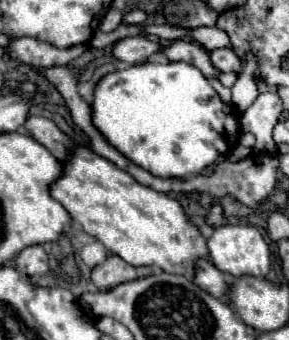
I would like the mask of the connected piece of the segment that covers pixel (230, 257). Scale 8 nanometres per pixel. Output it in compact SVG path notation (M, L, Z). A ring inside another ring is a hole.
M223 224L207 240L207 246L209 246L209 260L221 272L225 272L225 274L265 278L269 268L271 268L271 250L269 250L269 244L263 240L261 232L255 226L241 226L241 224L231 226L231 224Z

